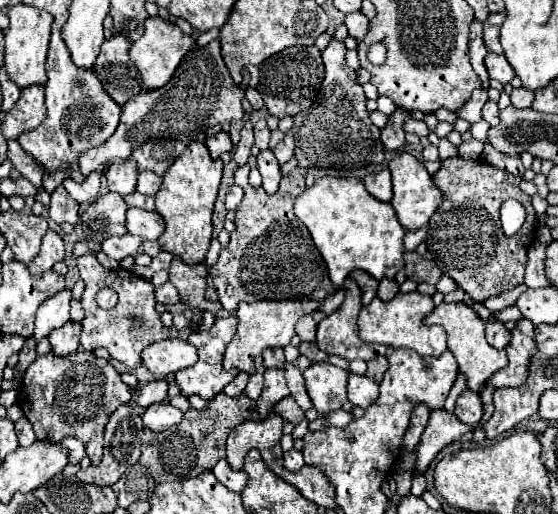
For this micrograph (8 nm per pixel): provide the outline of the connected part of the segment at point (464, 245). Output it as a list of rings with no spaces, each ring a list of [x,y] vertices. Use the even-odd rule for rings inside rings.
[[[451,157],[451,159],[445,159],[445,161],[441,161],[441,169],[433,175],[433,183],[443,191],[443,203],[439,205],[439,209],[433,213],[433,217],[431,217],[431,221],[429,221],[429,225],[427,225],[427,239],[425,239],[425,245],[427,245],[427,251],[429,251],[429,257],[437,263],[437,267],[441,269],[441,273],[443,275],[447,275],[447,277],[451,277],[473,301],[479,301],[479,303],[483,303],[485,299],[489,299],[489,297],[495,297],[495,295],[499,295],[499,293],[503,293],[503,291],[507,291],[507,289],[511,289],[511,287],[515,287],[515,285],[519,285],[519,283],[523,283],[523,273],[525,273],[525,263],[527,263],[527,241],[529,241],[529,237],[533,237],[533,233],[535,233],[535,227],[537,227],[537,215],[535,215],[535,211],[533,211],[533,207],[531,207],[531,197],[527,195],[527,193],[523,193],[521,191],[521,187],[519,187],[519,183],[521,183],[521,177],[517,177],[517,175],[511,175],[511,173],[507,173],[507,171],[501,171],[501,169],[495,169],[495,167],[491,167],[491,165],[487,165],[485,161],[465,161],[463,157]],[[507,199],[517,199],[519,203],[523,203],[525,207],[531,207],[531,209],[527,209],[527,221],[523,223],[523,227],[513,235],[513,237],[507,237],[505,233],[503,233],[503,229],[501,229],[501,221],[499,221],[499,207],[507,201]]]

